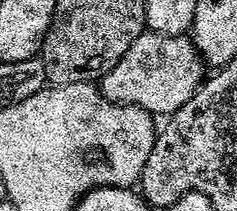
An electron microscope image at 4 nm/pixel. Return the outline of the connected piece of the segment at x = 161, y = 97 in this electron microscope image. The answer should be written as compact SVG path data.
M146 30L134 38L130 50L122 54L114 70L100 77L98 90L107 100L113 100L116 104L133 104L157 117L167 118L186 102L190 102L205 76L206 65L187 35L163 36Z

